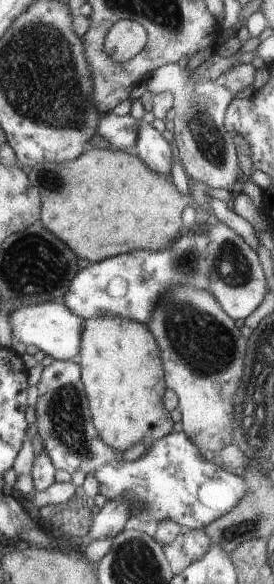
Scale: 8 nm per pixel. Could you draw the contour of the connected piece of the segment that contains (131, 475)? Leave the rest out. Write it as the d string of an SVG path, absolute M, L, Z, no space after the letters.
M53 360L43 367L36 384L36 420L32 430L39 435L42 449L55 469L63 469L69 474L75 470L91 473L99 482L98 493L106 500L127 501L129 517L139 523L169 519L189 530L201 530L214 519L229 513L245 495L247 483L240 472L228 471L211 460L203 459L200 449L183 432L169 432L132 461L122 459L122 453L105 445L100 434L93 429L88 396L79 375L80 366L76 361Z

